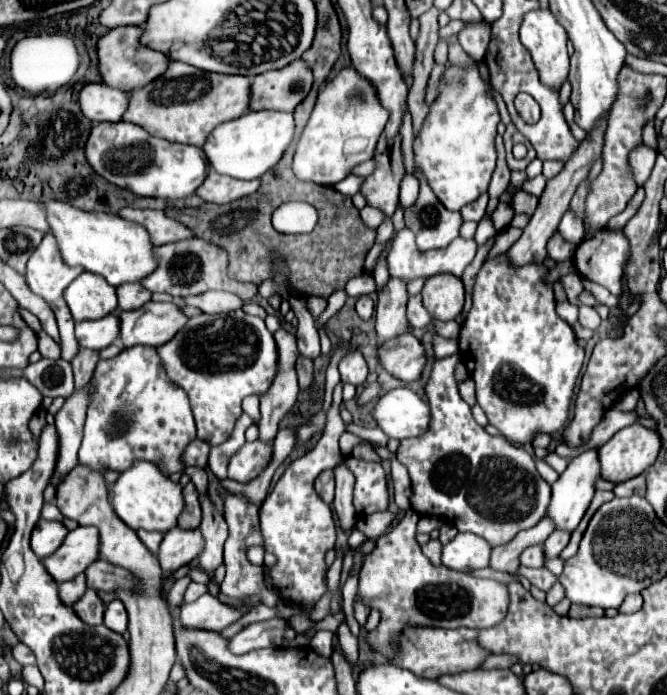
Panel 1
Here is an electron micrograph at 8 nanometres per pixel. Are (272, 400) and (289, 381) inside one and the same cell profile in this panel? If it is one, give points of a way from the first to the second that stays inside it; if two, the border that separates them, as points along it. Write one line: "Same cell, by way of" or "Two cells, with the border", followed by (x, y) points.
Same cell, by way of (282, 395)

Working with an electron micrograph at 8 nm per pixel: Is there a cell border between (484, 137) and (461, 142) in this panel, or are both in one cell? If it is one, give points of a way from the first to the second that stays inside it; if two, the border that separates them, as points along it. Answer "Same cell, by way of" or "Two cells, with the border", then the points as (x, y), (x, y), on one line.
Same cell, by way of (474, 148)

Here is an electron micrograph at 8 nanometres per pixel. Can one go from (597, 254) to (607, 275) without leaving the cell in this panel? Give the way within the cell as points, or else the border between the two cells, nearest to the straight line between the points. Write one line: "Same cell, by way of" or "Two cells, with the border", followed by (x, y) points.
Same cell, by way of (604, 265)

